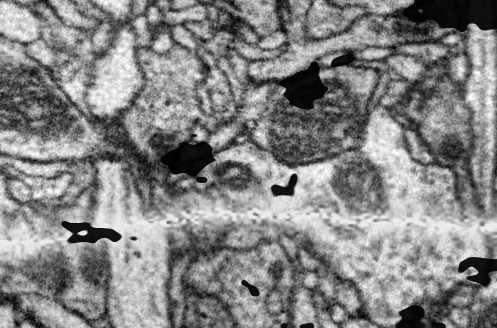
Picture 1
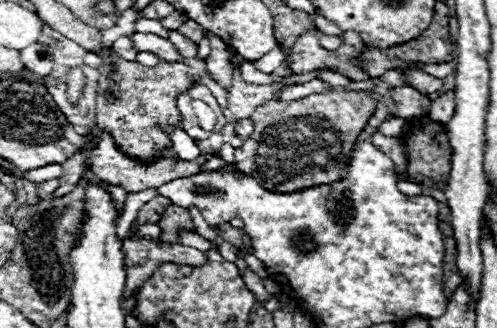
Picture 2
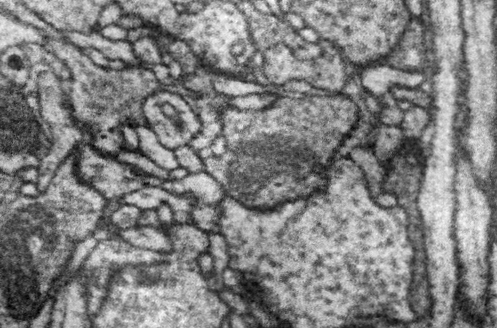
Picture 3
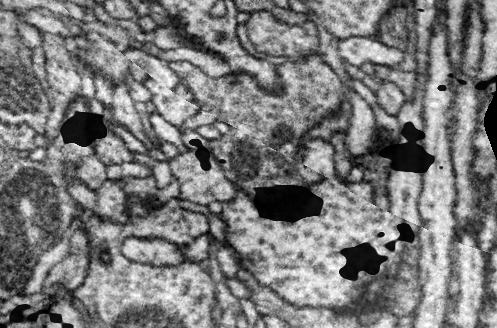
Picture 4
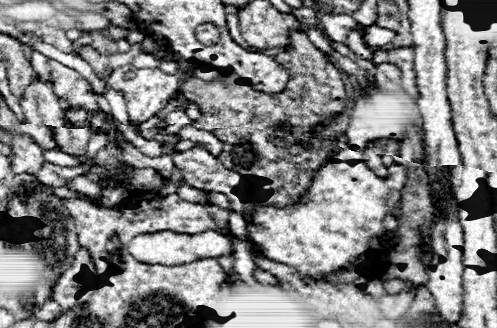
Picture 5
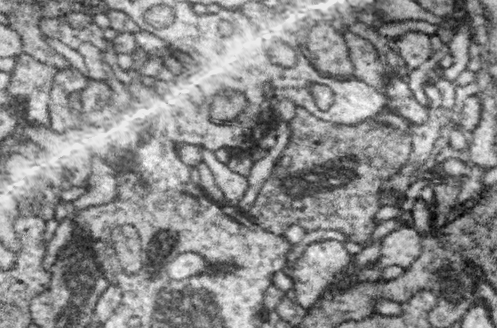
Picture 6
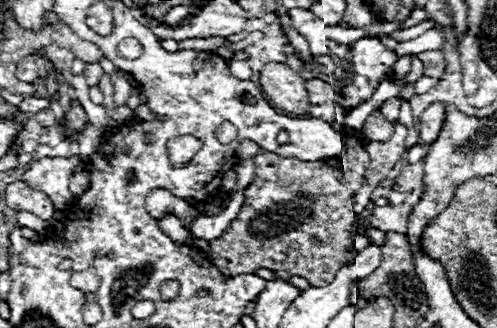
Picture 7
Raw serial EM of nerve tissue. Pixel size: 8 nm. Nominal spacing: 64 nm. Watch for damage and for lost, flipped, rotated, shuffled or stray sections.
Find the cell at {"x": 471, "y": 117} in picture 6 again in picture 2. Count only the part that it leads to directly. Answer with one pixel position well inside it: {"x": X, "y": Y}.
{"x": 444, "y": 108}

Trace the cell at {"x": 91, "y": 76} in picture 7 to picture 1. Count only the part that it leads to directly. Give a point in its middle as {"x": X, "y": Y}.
{"x": 203, "y": 31}

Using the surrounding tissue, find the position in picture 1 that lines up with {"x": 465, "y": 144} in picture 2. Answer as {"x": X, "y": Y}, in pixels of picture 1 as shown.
{"x": 480, "y": 110}

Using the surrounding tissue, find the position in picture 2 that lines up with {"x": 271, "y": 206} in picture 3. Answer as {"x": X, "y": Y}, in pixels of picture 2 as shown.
{"x": 299, "y": 198}

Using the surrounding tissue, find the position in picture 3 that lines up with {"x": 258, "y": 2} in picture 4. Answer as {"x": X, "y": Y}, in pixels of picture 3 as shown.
{"x": 278, "y": 36}

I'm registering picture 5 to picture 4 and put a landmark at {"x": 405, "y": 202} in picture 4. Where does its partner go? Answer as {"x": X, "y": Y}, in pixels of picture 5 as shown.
{"x": 439, "y": 179}

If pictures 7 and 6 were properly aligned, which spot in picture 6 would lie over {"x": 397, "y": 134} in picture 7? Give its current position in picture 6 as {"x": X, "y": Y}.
{"x": 441, "y": 126}

